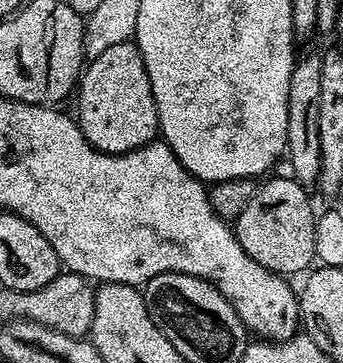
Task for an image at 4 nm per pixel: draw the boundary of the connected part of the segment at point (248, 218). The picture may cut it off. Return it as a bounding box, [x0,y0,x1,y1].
[235,179,317,278]

